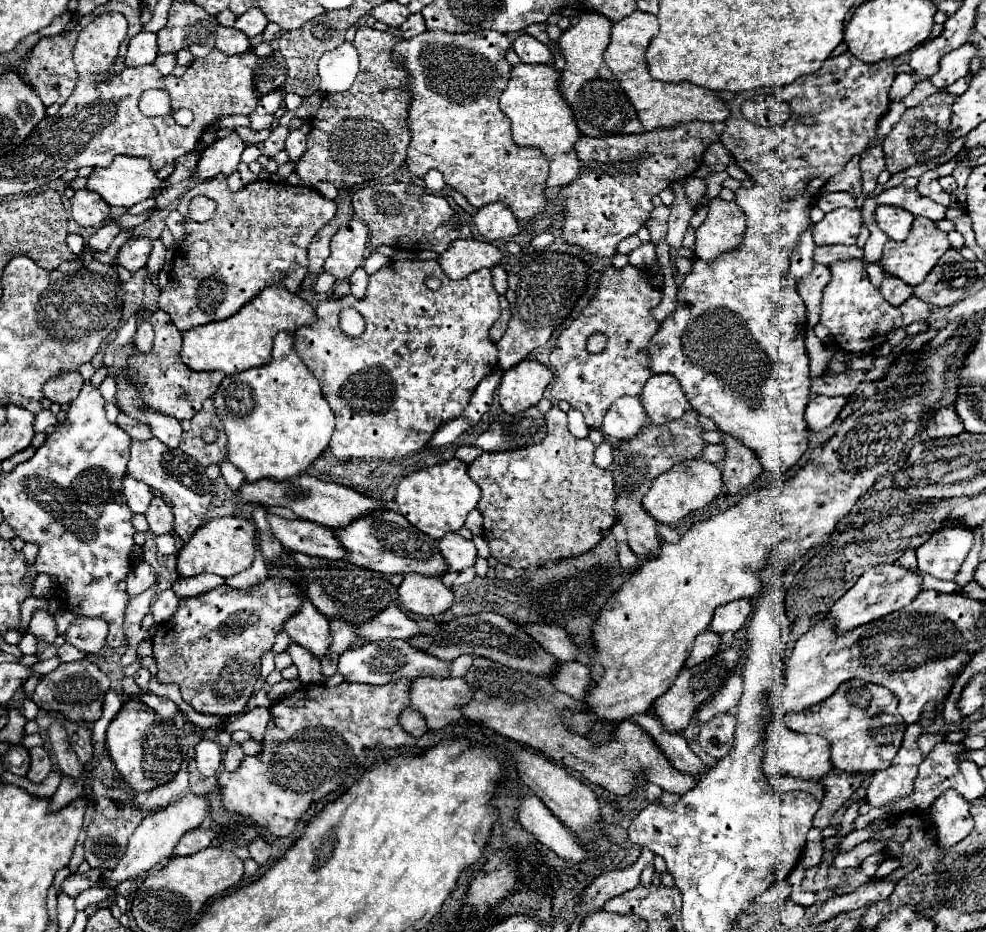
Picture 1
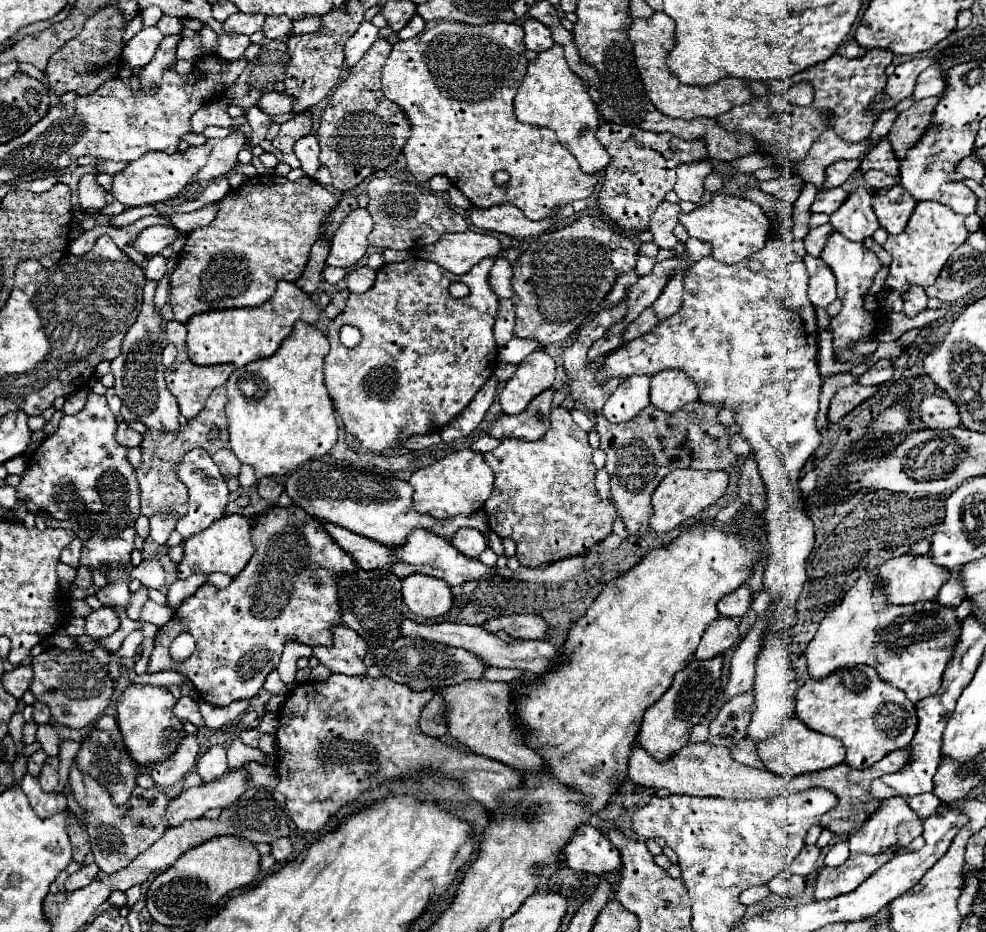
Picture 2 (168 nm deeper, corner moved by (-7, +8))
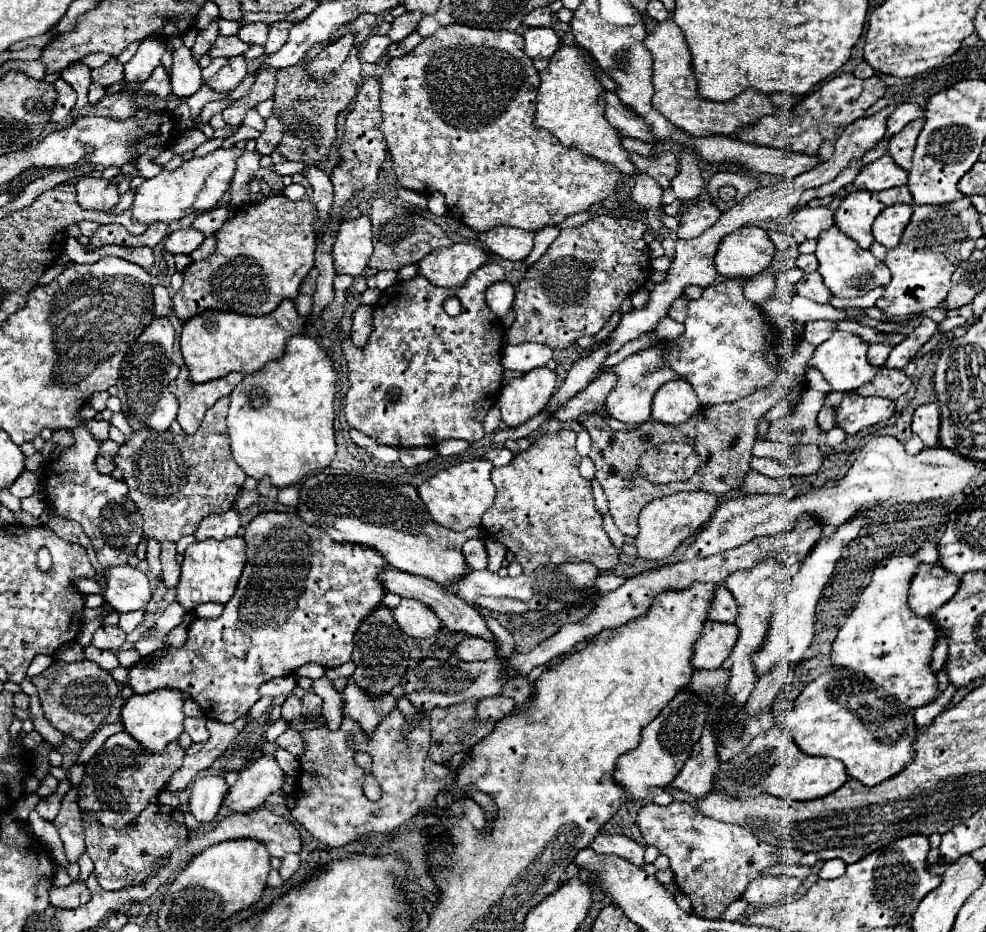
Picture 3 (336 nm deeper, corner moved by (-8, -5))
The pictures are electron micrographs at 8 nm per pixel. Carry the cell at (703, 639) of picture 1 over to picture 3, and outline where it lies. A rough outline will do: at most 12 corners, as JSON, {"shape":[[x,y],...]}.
{"shape":[[706,621],[694,649],[694,669],[720,669],[738,627]]}

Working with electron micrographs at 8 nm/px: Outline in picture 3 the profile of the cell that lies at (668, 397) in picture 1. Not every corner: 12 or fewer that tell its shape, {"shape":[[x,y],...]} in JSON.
{"shape":[[676,379],[656,391],[652,419],[680,425],[698,411],[692,385]]}

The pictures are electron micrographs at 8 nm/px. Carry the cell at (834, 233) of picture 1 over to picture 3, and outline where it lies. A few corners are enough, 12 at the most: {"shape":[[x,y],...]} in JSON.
{"shape":[[872,191],[848,193],[836,227],[862,249],[876,241],[872,223],[884,205]]}

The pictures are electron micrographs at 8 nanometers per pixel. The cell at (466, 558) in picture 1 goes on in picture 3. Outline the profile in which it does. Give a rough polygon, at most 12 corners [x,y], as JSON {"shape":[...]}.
{"shape":[[480,539],[462,547],[470,569],[486,569],[486,547]]}

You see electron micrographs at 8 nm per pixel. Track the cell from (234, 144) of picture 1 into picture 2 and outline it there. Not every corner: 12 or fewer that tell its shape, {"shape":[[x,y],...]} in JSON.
{"shape":[[243,132],[149,152],[113,178],[125,206],[165,202],[237,166]]}

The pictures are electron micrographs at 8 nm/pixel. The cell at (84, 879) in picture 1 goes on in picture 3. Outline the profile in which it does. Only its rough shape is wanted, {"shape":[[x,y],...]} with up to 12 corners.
{"shape":[[84,881],[50,891],[50,903],[74,909],[90,901]]}

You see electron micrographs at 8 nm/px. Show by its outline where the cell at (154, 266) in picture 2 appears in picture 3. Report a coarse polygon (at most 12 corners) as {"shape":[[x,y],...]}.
{"shape":[[154,285],[154,315],[170,315],[172,301],[164,285]]}

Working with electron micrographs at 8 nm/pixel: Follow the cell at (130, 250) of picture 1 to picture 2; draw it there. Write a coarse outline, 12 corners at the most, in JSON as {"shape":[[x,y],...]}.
{"shape":[[151,226],[139,234],[135,248],[159,254],[177,240],[169,226]]}

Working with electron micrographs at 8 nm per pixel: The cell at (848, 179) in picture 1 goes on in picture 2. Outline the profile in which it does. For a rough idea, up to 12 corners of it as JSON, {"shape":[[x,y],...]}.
{"shape":[[865,172],[863,180],[873,190],[891,188],[899,182],[885,172]]}

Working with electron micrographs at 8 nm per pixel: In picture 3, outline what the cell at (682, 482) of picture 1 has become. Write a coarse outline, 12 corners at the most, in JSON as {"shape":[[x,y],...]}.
{"shape":[[672,493],[648,503],[636,537],[642,559],[664,559],[698,533],[720,497]]}

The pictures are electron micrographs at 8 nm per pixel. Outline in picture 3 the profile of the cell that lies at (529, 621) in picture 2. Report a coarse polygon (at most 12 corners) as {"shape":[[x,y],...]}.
{"shape":[[468,637],[454,649],[462,661],[486,661],[496,657],[486,639]]}

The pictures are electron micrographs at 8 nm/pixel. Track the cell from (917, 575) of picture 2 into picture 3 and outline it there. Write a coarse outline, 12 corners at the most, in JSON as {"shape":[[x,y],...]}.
{"shape":[[938,563],[910,581],[910,609],[930,617],[954,597],[960,577]]}

